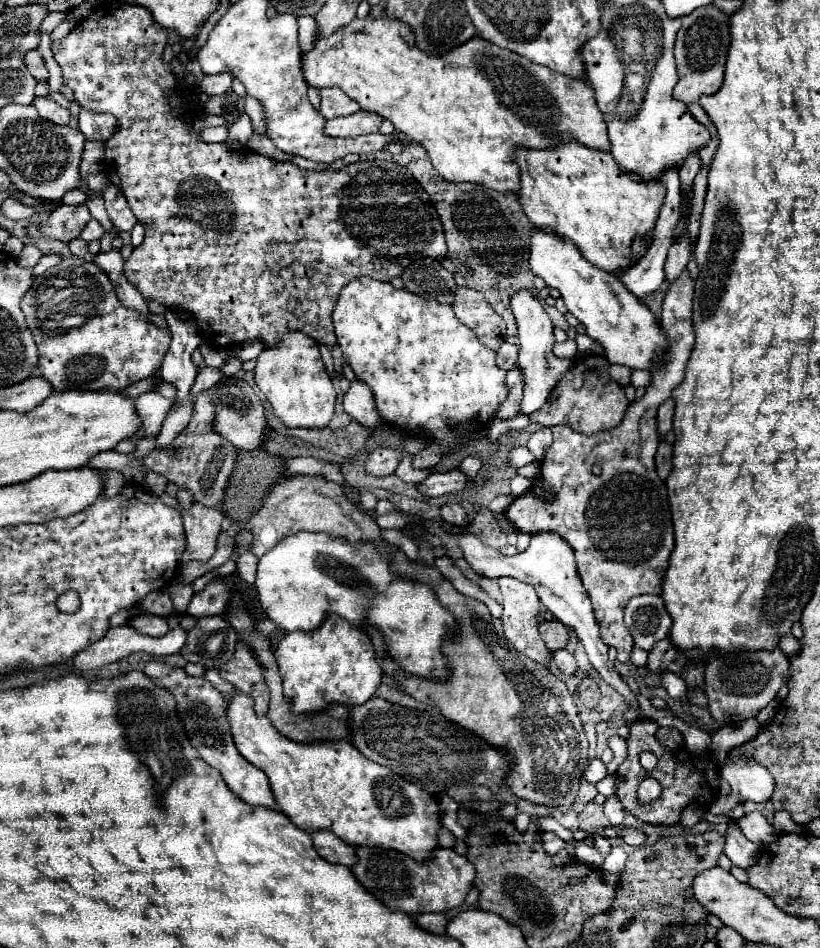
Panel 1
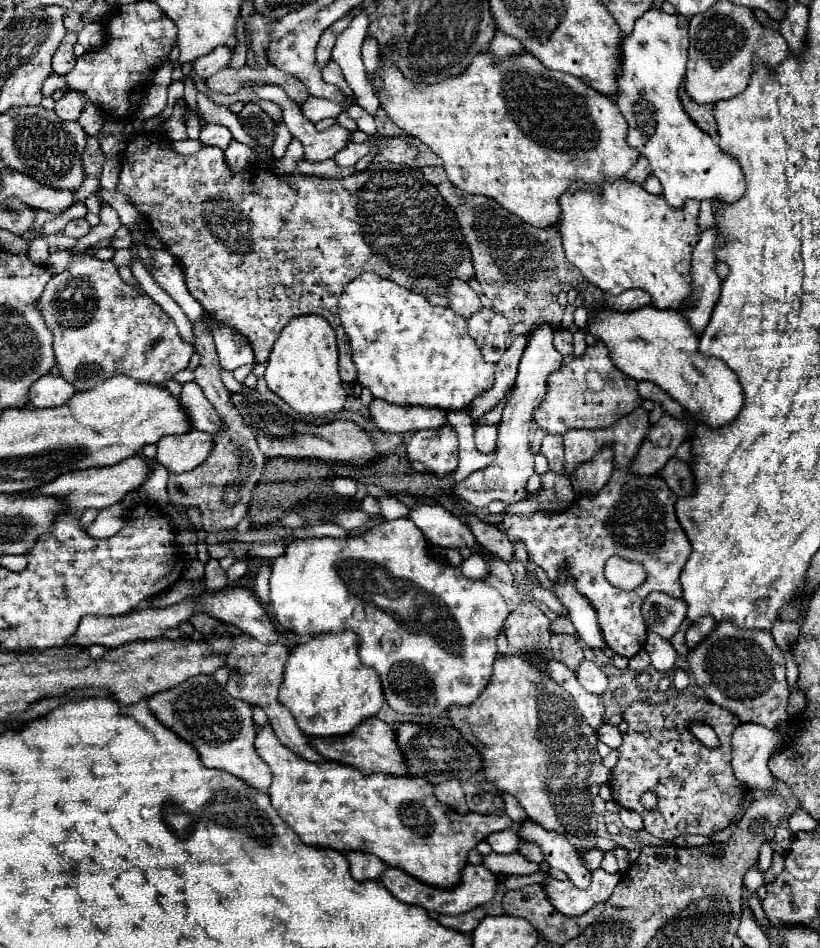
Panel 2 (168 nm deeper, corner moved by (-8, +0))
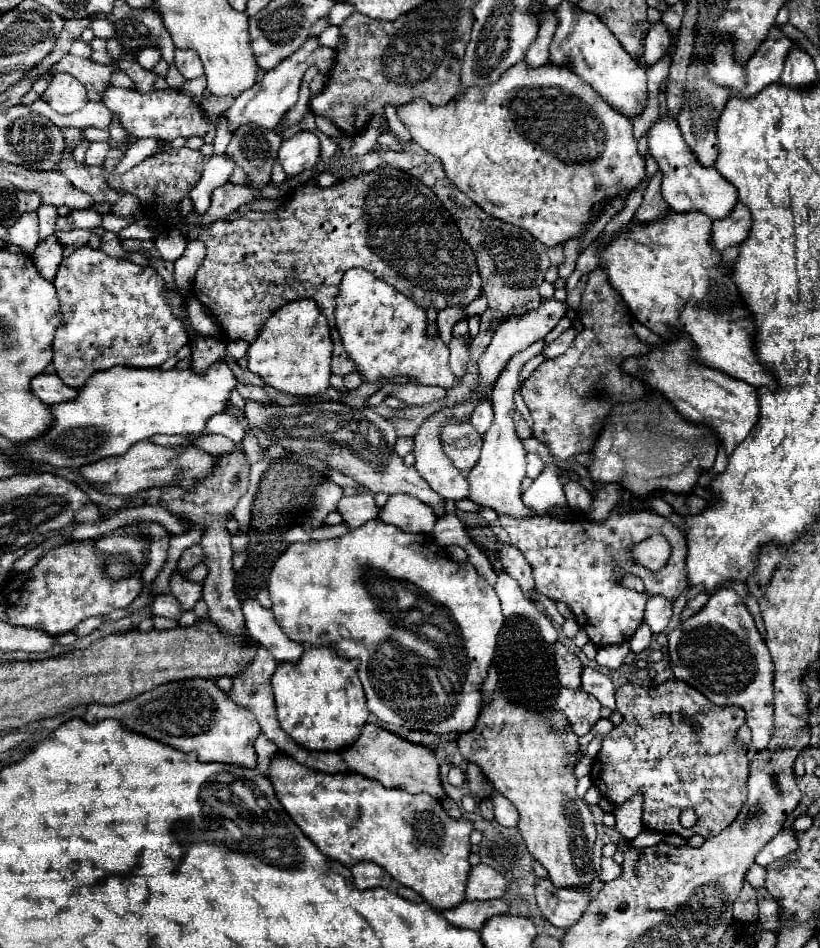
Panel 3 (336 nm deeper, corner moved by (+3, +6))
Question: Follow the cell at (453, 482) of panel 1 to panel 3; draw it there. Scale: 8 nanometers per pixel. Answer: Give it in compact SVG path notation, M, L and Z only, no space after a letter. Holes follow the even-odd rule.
M544 340L537 341L533 345L529 345L525 351L511 357L507 367L503 369L503 373L495 381L495 387L493 387L493 393L491 393L491 403L493 403L495 417L493 417L493 423L491 423L489 431L483 435L483 447L481 447L481 457L479 457L477 465L467 473L469 499L471 501L479 503L481 507L491 507L497 513L507 513L507 515L515 515L515 517L531 515L531 509L527 509L523 505L521 491L519 491L519 485L525 477L527 451L525 451L521 439L515 433L515 425L513 425L515 401L513 401L513 395L521 387L521 369L525 367L525 363L531 357L539 355L543 351L543 347L545 347Z

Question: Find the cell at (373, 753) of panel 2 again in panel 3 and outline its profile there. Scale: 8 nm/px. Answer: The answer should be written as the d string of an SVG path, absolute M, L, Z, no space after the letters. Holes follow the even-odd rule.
M365 723L357 741L341 749L339 755L349 765L351 771L361 773L369 779L377 779L387 789L403 789L409 793L429 793L435 799L445 797L445 791L439 783L439 761L435 753L423 745L407 741L391 731L385 731L375 723Z

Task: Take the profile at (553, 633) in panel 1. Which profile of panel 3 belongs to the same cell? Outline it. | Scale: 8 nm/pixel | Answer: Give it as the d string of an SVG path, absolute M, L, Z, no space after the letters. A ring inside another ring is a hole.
M563 643L553 645L555 653L555 665L557 665L557 679L565 687L577 689L581 685L581 661L577 659L575 653L571 653Z

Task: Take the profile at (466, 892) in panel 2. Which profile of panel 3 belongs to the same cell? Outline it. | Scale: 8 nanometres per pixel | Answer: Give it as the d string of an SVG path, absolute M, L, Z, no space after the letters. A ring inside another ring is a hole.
M479 863L479 865L471 867L471 873L467 877L465 899L467 901L499 899L505 889L507 889L507 881L495 869Z

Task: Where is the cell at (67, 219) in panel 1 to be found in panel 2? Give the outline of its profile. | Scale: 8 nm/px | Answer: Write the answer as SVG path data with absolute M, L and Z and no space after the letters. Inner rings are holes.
M74 219L74 221L70 221L70 223L62 229L62 233L64 233L64 235L74 237L74 239L84 237L88 231L90 231L90 225L86 223L86 219Z

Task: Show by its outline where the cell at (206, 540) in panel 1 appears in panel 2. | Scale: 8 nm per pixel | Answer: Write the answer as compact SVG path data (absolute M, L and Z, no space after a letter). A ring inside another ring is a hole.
M210 559L206 563L206 581L204 581L204 591L206 593L216 593L222 587L228 585L228 577L226 571L220 567L220 563L216 559Z

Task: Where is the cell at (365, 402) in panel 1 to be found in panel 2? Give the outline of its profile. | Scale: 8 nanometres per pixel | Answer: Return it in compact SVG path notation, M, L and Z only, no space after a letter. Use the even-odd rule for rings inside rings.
M374 399L368 407L372 419L386 433L414 433L422 429L440 429L446 423L446 411L430 407L402 407Z

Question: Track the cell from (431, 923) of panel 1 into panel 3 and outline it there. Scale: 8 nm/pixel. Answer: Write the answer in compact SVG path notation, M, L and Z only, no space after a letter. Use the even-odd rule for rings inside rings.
M495 899L495 901L471 901L471 903L463 901L457 907L441 911L441 915L455 927L479 931L489 917L501 915L505 911L507 911L507 903L501 899Z

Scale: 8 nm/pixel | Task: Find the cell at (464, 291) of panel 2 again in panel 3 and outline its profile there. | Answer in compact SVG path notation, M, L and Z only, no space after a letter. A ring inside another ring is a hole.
M457 305L457 307L445 307L443 311L439 311L437 315L437 327L439 327L439 333L441 337L449 343L451 341L451 331L453 327L463 321L467 317L467 309L463 305Z

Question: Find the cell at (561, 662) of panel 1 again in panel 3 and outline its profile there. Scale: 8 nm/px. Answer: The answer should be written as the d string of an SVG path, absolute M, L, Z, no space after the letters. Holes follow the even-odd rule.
M583 667L581 671L581 689L601 701L603 707L615 709L615 687L611 679L603 673L599 673L593 667Z

